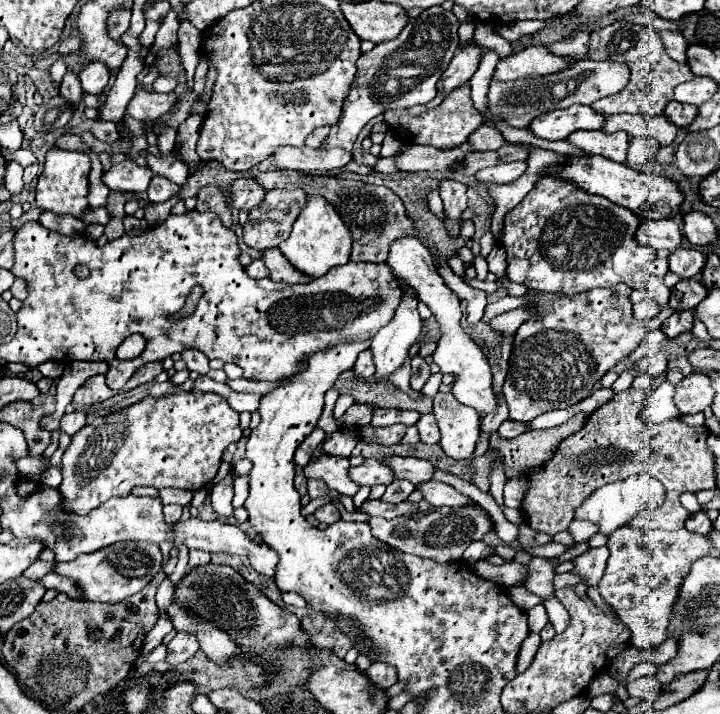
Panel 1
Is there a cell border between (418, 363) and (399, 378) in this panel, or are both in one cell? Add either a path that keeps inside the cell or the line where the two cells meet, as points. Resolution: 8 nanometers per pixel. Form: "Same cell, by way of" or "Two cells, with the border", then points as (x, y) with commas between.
Two cells, with the border (411, 358), (412, 360), (410, 360), (410, 366), (412, 366), (412, 377), (410, 378), (410, 386), (416, 391), (421, 391)

